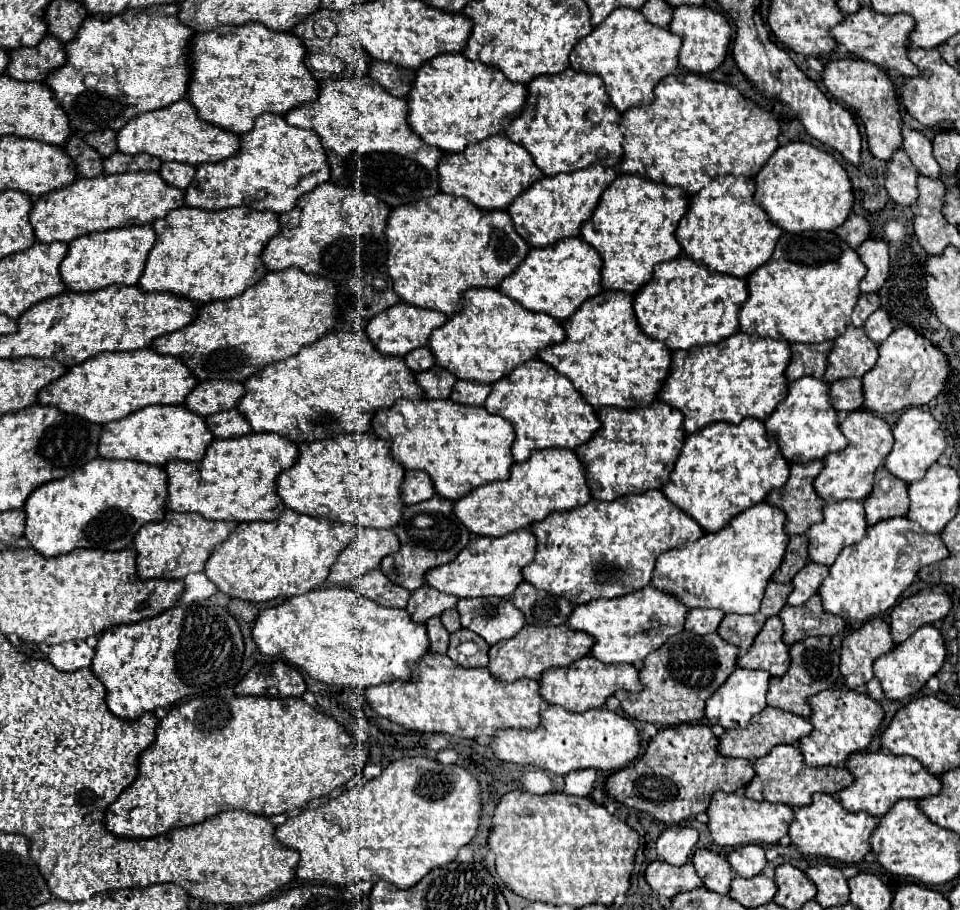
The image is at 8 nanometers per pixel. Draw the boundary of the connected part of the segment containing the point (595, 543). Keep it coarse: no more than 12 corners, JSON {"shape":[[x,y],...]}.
{"shape":[[661,490],[531,524],[535,588],[573,604],[647,586],[703,536]]}

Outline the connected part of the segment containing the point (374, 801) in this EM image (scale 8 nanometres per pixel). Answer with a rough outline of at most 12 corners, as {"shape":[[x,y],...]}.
{"shape":[[401,758],[289,816],[295,878],[417,884],[479,826],[479,784]]}

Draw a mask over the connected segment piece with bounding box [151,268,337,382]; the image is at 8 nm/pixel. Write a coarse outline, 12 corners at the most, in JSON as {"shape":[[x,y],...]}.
{"shape":[[267,272],[151,348],[245,382],[335,326],[335,284]]}

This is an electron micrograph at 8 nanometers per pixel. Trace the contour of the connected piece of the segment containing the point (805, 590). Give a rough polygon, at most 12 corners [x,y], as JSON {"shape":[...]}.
{"shape":[[809,562],[795,574],[789,606],[801,606],[817,592],[827,566]]}

